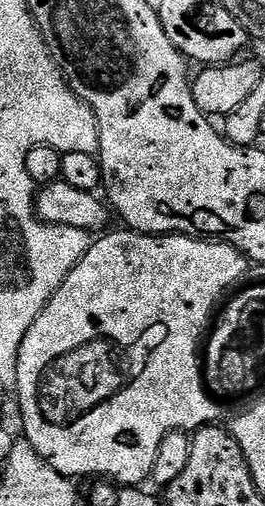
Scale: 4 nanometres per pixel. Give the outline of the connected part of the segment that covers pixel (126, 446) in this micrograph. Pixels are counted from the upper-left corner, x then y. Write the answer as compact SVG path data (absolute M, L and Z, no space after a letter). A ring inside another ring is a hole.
M133 231L125 232L126 233L107 232L105 235L99 236L97 240L91 244L89 251L84 255L84 259L80 259L80 263L76 263L76 267L70 272L68 279L64 279L64 283L60 283L56 295L52 295L52 299L46 304L44 311L40 311L36 323L32 323L32 327L28 327L28 335L24 335L24 343L20 343L20 351L18 352L18 387L16 396L18 396L18 405L22 408L22 429L26 432L23 433L24 440L28 442L28 444L30 444L30 446L46 460L46 463L57 471L57 473L63 473L65 477L71 479L79 479L78 477L94 477L93 479L109 479L111 482L119 485L133 485L138 487L150 481L152 463L156 463L156 451L160 451L160 443L164 443L164 439L169 433L205 429L207 425L219 420L214 405L207 404L206 397L202 394L202 389L206 386L206 381L204 380L203 366L200 364L200 346L203 344L204 334L207 332L206 324L209 323L210 316L212 316L212 318L215 316L218 308L218 301L227 296L228 291L232 289L234 284L241 282L243 278L247 276L248 258L236 247L232 247L226 244L225 241L219 241L217 239L199 239L197 237L187 237L185 235L151 235L149 233L135 233Z

